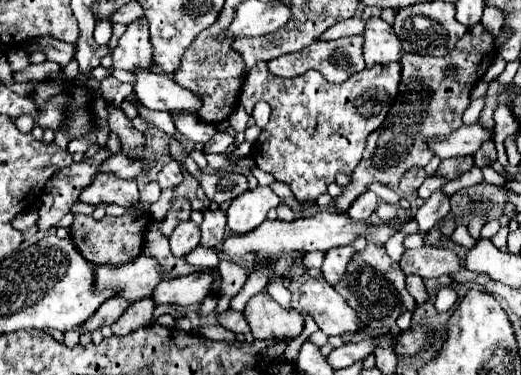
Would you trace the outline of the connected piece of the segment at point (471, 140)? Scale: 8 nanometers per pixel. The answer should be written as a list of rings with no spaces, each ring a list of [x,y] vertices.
[[[479,121],[473,125],[461,125],[457,133],[433,137],[429,141],[429,147],[435,151],[439,159],[459,157],[459,155],[473,155],[485,141],[493,141],[493,133],[485,129]]]

